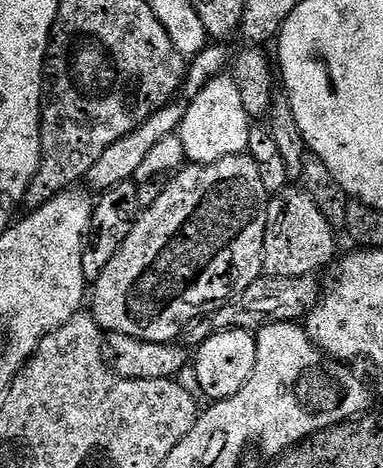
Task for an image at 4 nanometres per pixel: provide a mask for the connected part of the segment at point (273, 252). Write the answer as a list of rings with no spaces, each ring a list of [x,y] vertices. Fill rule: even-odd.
[[[288,185],[269,198],[263,239],[263,272],[271,277],[306,279],[335,260],[335,226],[322,213],[313,192],[296,189]]]

